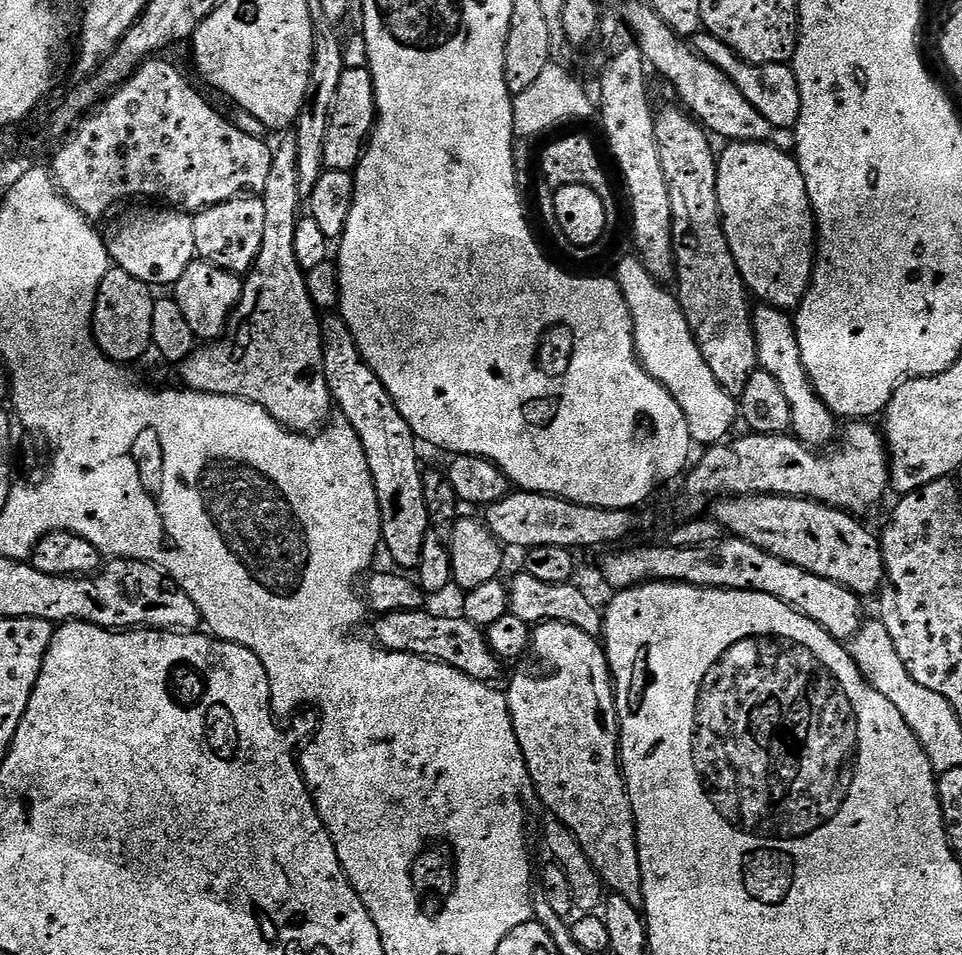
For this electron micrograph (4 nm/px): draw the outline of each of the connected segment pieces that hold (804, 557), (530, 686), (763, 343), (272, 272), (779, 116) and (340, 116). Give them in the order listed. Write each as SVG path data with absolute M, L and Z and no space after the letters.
M730 496L717 499L715 504L715 520L733 537L750 542L794 566L802 566L802 570L810 570L810 574L818 574L818 578L830 578L830 582L846 586L861 598L875 597L885 583L886 569L880 541L856 521L859 519L855 515L819 504L816 500L803 500L800 496Z
M545 622L532 633L531 655L536 655L540 668L545 676L535 680L528 672L520 672L512 680L512 685L506 688L508 698L508 709L512 715L512 725L516 731L516 737L520 743L520 749L524 755L524 761L528 767L528 776L532 779L532 788L540 791L540 800L552 811L555 819L562 821L569 830L578 838L582 850L586 850L586 858L594 866L594 870L603 880L605 889L609 893L626 898L631 904L637 906L644 903L644 891L642 890L642 866L640 865L640 843L636 840L636 819L632 813L632 803L628 797L628 786L622 771L620 759L620 716L616 713L616 689L612 679L612 669L608 666L608 656L604 652L601 641L595 636L578 630L578 626L570 626L562 622Z
M760 306L752 313L752 324L755 326L760 350L759 367L765 372L774 374L774 378L778 378L778 384L782 386L783 392L787 395L792 406L791 431L796 439L809 446L828 443L831 445L838 436L838 428L836 432L838 418L820 400L820 395L806 374L793 317L787 311L771 306Z
M295 135L285 136L288 137L280 149L277 147L272 153L270 178L266 178L262 193L266 206L262 250L244 280L240 305L230 321L230 334L197 347L179 368L185 380L181 381L193 392L249 400L262 406L285 428L312 434L329 423L334 401L324 373L322 316L310 298L306 273L298 266L298 254L294 254L294 230L302 218L299 144Z
M707 34L697 35L694 47L705 60L718 66L733 80L738 90L742 90L744 97L752 103L754 110L762 114L762 118L769 120L775 128L795 129L802 110L802 98L795 71L788 64L749 64L730 46Z
M345 67L342 82L338 84L338 98L330 118L330 130L326 136L325 169L334 172L352 172L360 159L368 141L372 139L372 129L376 126L376 83L367 67Z

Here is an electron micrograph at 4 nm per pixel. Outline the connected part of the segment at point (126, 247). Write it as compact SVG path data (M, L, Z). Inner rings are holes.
M161 207L161 212L140 212L128 220L128 228L120 228L107 241L108 255L117 268L134 274L143 284L175 286L186 268L198 259L194 238L194 219L183 210Z

